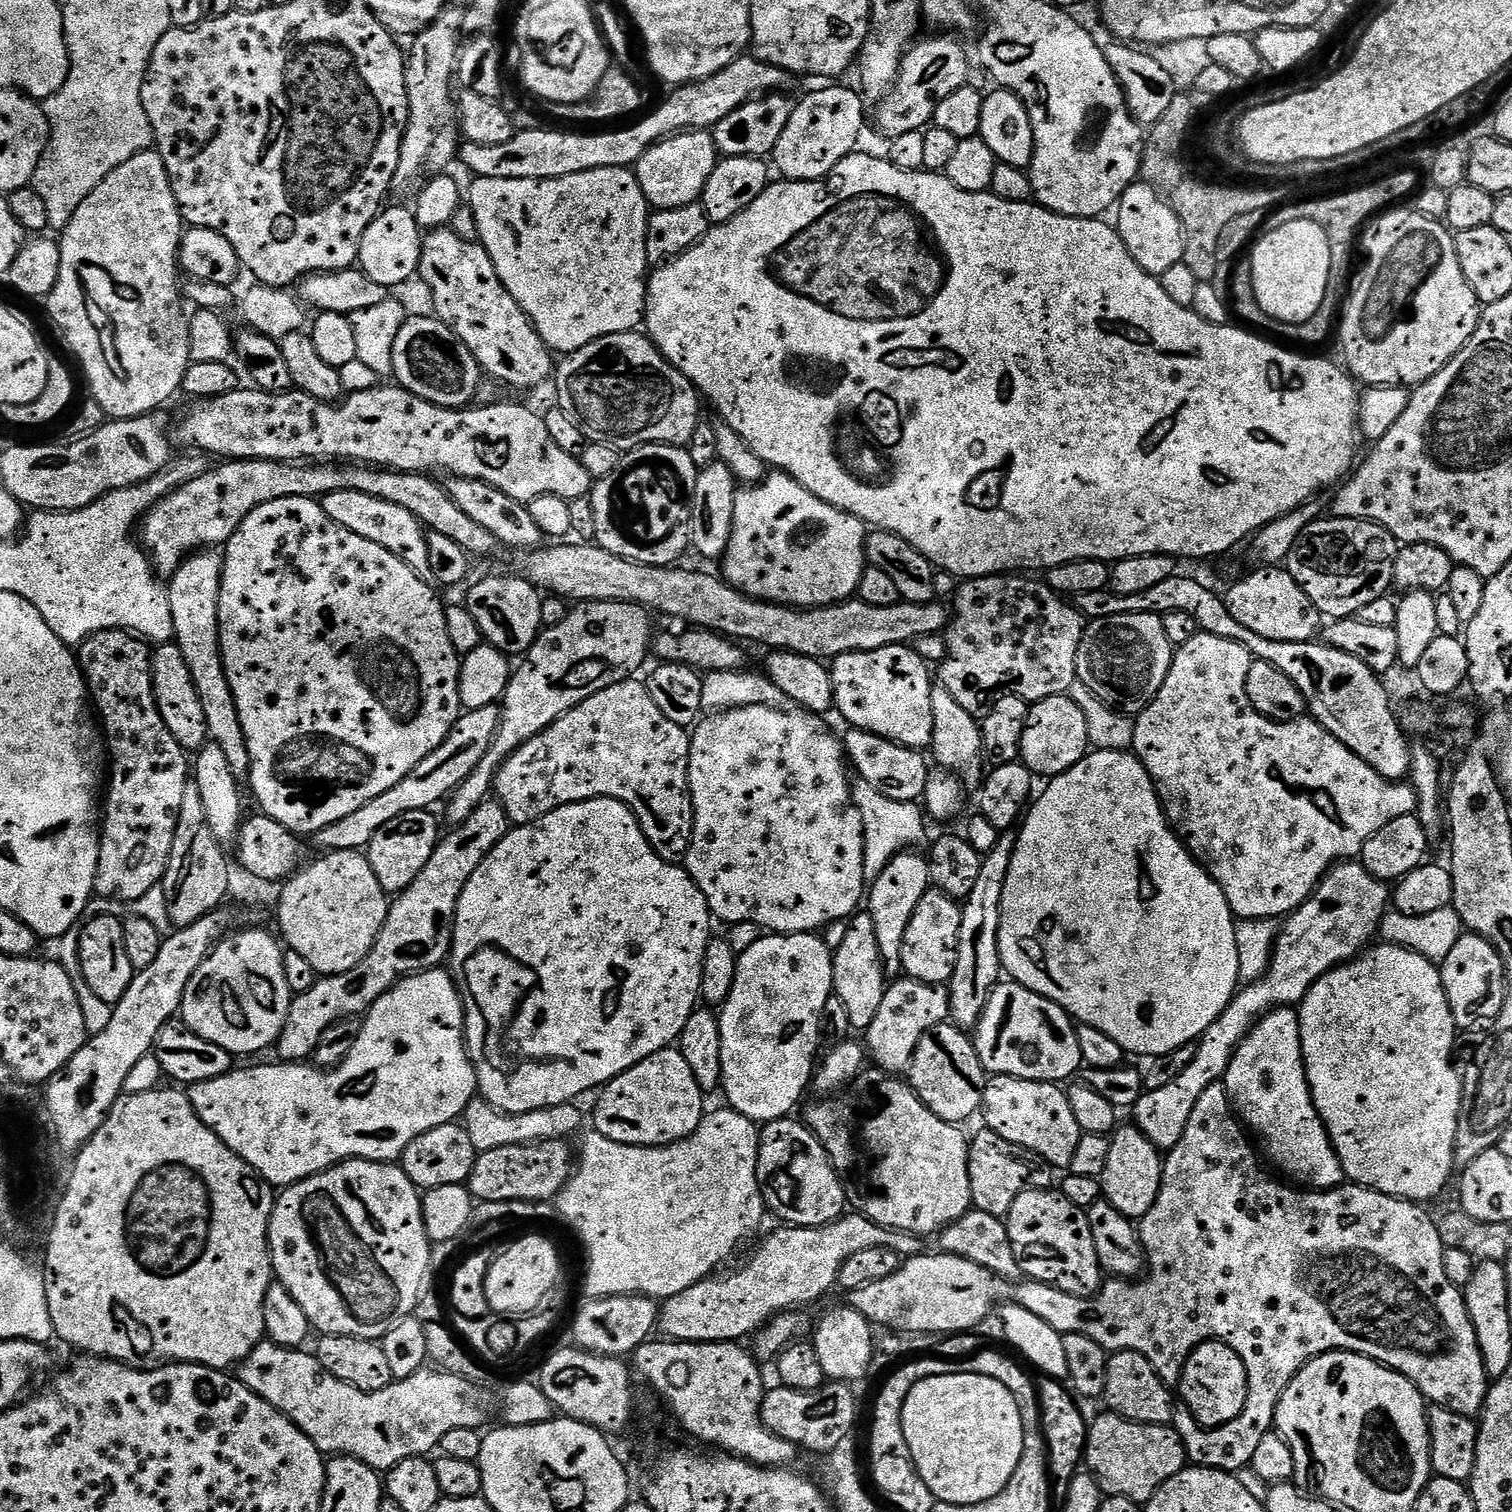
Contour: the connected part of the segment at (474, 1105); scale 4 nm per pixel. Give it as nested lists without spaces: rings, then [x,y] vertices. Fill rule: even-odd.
[[[473,1098],[466,1106],[462,1123],[470,1142],[474,1142],[477,1154],[498,1150],[502,1146],[540,1143],[541,1140],[567,1139],[582,1124],[582,1112],[578,1104],[568,1101],[558,1106],[544,1107],[538,1111],[526,1111],[524,1114],[504,1113],[495,1108],[490,1101]]]

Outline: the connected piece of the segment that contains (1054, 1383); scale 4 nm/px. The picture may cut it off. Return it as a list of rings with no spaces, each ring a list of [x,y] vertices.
[[[1041,1375],[1035,1381],[1036,1397],[1040,1407],[1040,1432],[1048,1448],[1048,1475],[1052,1485],[1052,1498],[1057,1505],[1064,1505],[1070,1482],[1081,1471],[1088,1450],[1089,1421],[1080,1413],[1077,1397],[1061,1381]]]

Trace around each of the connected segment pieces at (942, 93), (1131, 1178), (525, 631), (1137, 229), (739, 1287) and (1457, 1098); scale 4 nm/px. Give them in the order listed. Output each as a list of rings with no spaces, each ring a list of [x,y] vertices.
[[[940,34],[937,40],[924,40],[913,43],[904,54],[904,59],[900,61],[900,73],[896,79],[896,84],[891,92],[884,97],[880,108],[880,128],[888,138],[919,132],[927,129],[933,123],[936,106],[940,100],[950,98],[954,90],[965,87],[968,80],[968,52],[955,40],[955,35]]]
[[[1135,1126],[1117,1127],[1110,1136],[1110,1158],[1106,1158],[1106,1170],[1102,1177],[1102,1196],[1116,1209],[1129,1218],[1143,1218],[1154,1206],[1160,1193],[1160,1173],[1162,1171],[1162,1152],[1146,1138]]]
[[[488,576],[469,590],[466,599],[466,607],[474,614],[485,641],[512,658],[527,653],[542,631],[541,593],[535,584],[516,576]]]
[[[1137,182],[1124,191],[1118,205],[1120,218],[1116,221],[1116,229],[1126,242],[1131,256],[1151,276],[1159,278],[1171,266],[1184,259],[1185,240],[1180,219],[1167,199],[1151,184]]]
[[[845,1214],[826,1226],[780,1226],[752,1252],[741,1268],[725,1276],[713,1274],[659,1305],[658,1328],[667,1339],[689,1344],[740,1342],[758,1332],[773,1316],[801,1310],[837,1287],[846,1258],[871,1248],[889,1248],[902,1258],[921,1255],[921,1237],[895,1232],[875,1224],[868,1216]]]
[[[1383,942],[1377,943],[1361,952],[1356,959],[1340,964],[1337,968],[1331,968],[1325,976],[1318,978],[1318,982],[1312,984],[1312,988],[1300,1001],[1298,1015],[1304,1069],[1308,1075],[1312,1101],[1342,1162],[1345,1177],[1351,1183],[1361,1184],[1363,1188],[1372,1188],[1375,1192],[1387,1196],[1396,1196],[1399,1200],[1425,1202],[1424,1200],[1434,1199],[1447,1186],[1448,1179],[1452,1176],[1452,1168],[1454,1169],[1456,1164],[1454,1146],[1460,1121],[1460,1103],[1464,1093],[1461,1073],[1456,1073],[1456,1068],[1452,1065],[1452,1047],[1456,1044],[1458,1029],[1452,1017],[1452,1007],[1446,998],[1446,990],[1442,986],[1439,967],[1433,961],[1422,958],[1422,954],[1414,954],[1414,950]]]

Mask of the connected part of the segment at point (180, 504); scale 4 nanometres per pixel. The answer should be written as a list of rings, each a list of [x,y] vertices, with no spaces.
[[[228,460],[221,468],[206,470],[203,475],[196,476],[193,480],[188,480],[180,488],[175,488],[170,495],[160,499],[147,514],[142,517],[142,523],[138,528],[138,540],[145,552],[148,553],[153,569],[157,576],[161,578],[171,578],[180,568],[183,560],[187,560],[193,552],[211,549],[213,546],[223,546],[238,530],[240,523],[258,506],[266,502],[274,502],[278,498],[298,498],[299,496],[311,496],[322,498],[331,492],[338,490],[358,490],[362,494],[370,494],[370,498],[382,498],[382,502],[394,502],[394,506],[402,506],[402,510],[410,510],[420,519],[429,533],[437,532],[443,537],[450,538],[462,550],[468,553],[469,557],[492,556],[498,549],[498,541],[486,526],[479,522],[474,522],[450,498],[447,487],[443,483],[432,480],[431,475],[423,472],[396,472],[392,468],[377,468],[367,464],[357,464],[355,462],[285,462],[283,460]]]

